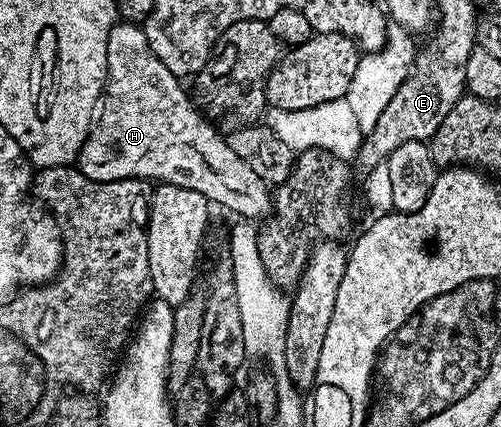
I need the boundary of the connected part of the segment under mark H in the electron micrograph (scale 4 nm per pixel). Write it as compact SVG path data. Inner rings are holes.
M126 21L116 22L107 42L107 85L87 139L77 156L80 173L93 181L117 181L141 179L162 181L201 193L212 204L220 203L233 214L247 221L263 221L273 211L273 191L267 182L251 167L241 161L227 144L226 138L191 104L187 91L182 87L180 76L169 73L161 65L161 57L153 53L149 37L142 26Z

